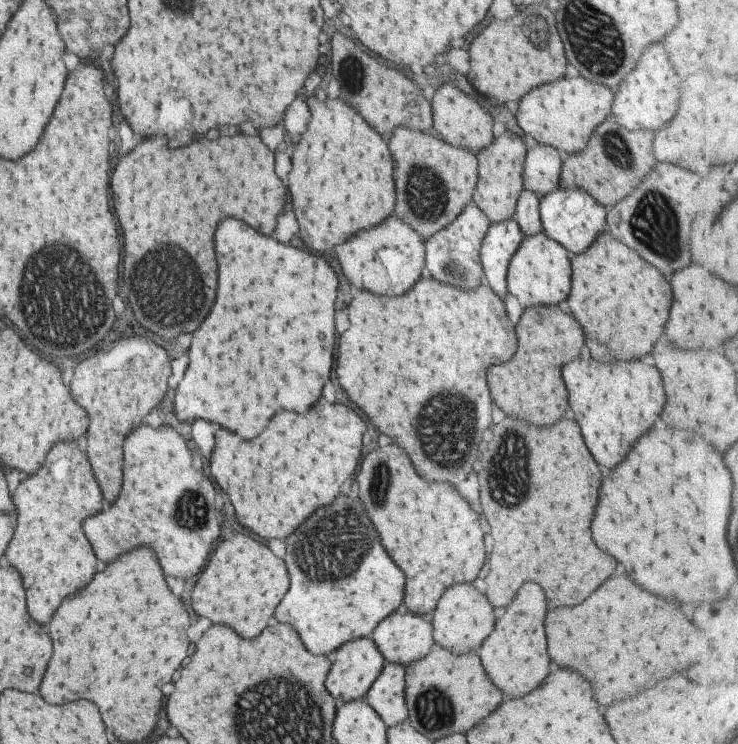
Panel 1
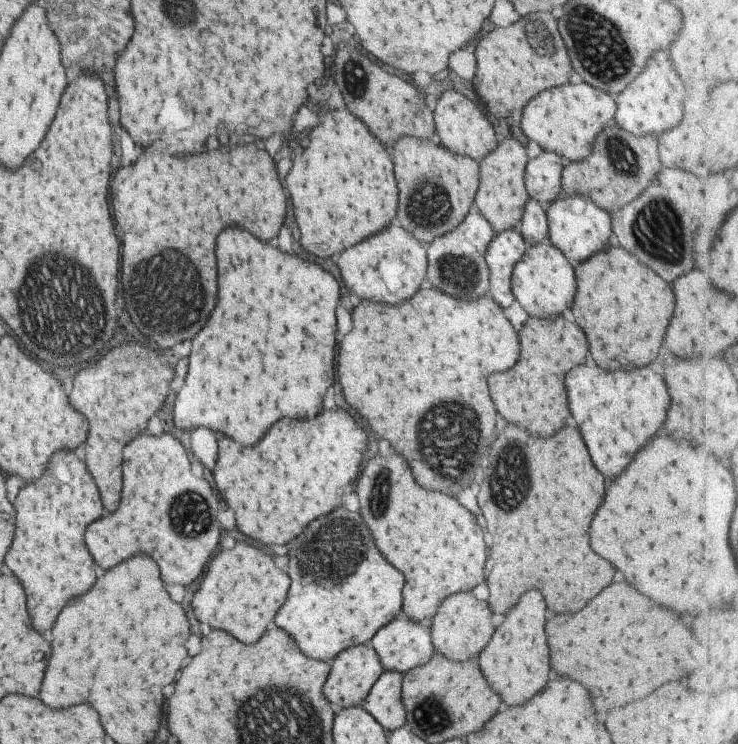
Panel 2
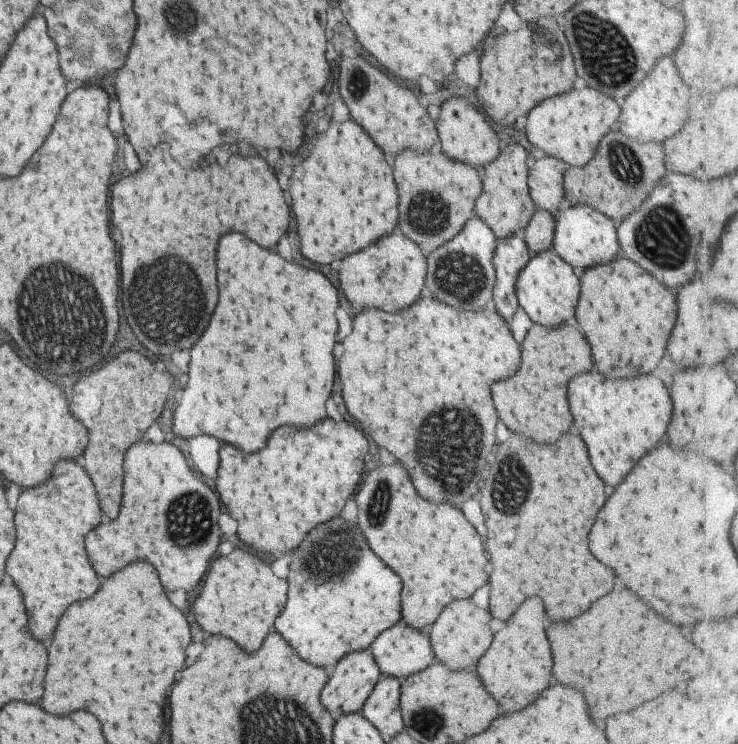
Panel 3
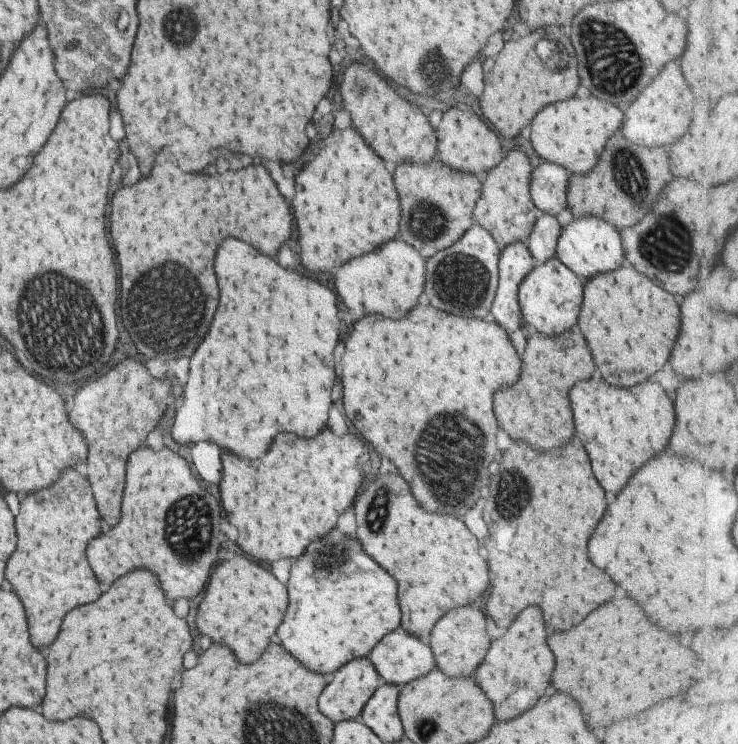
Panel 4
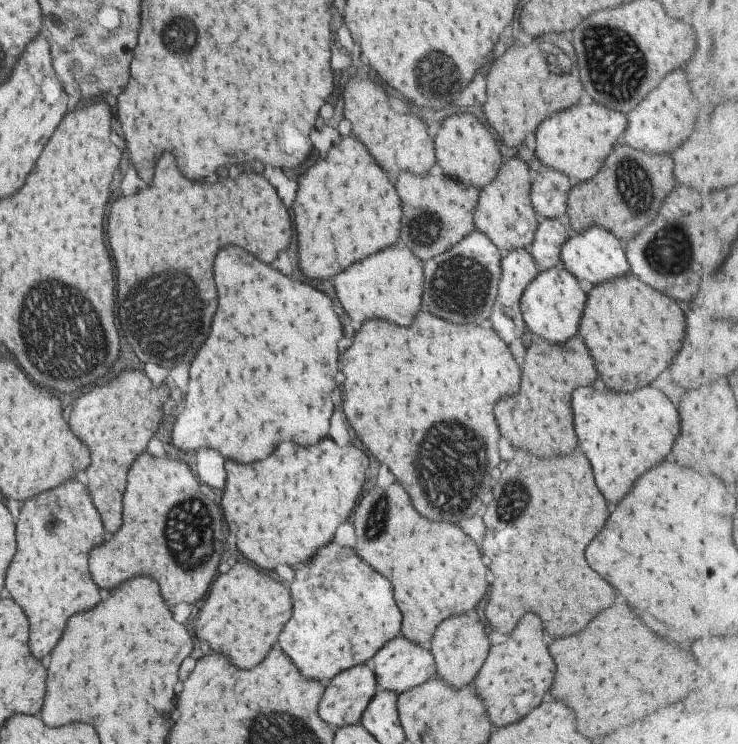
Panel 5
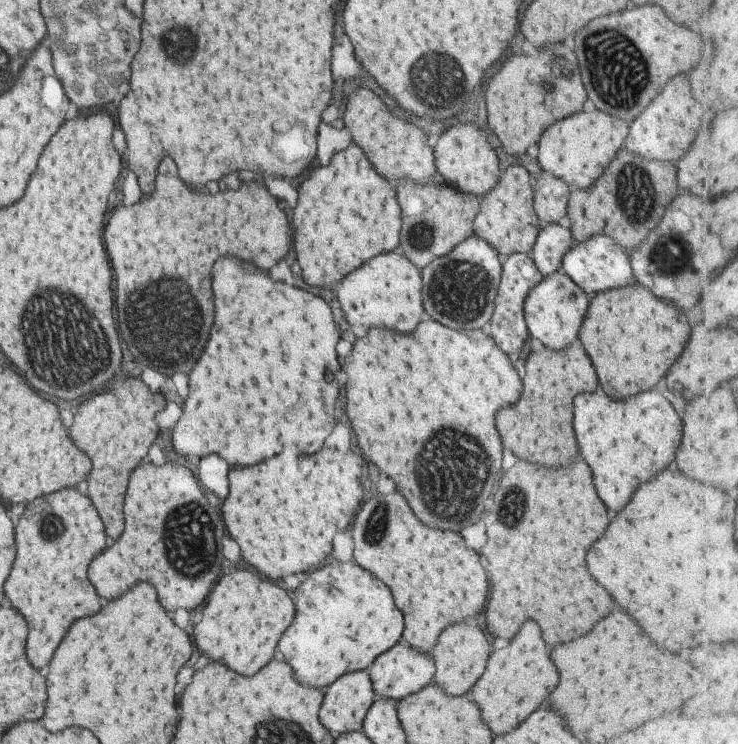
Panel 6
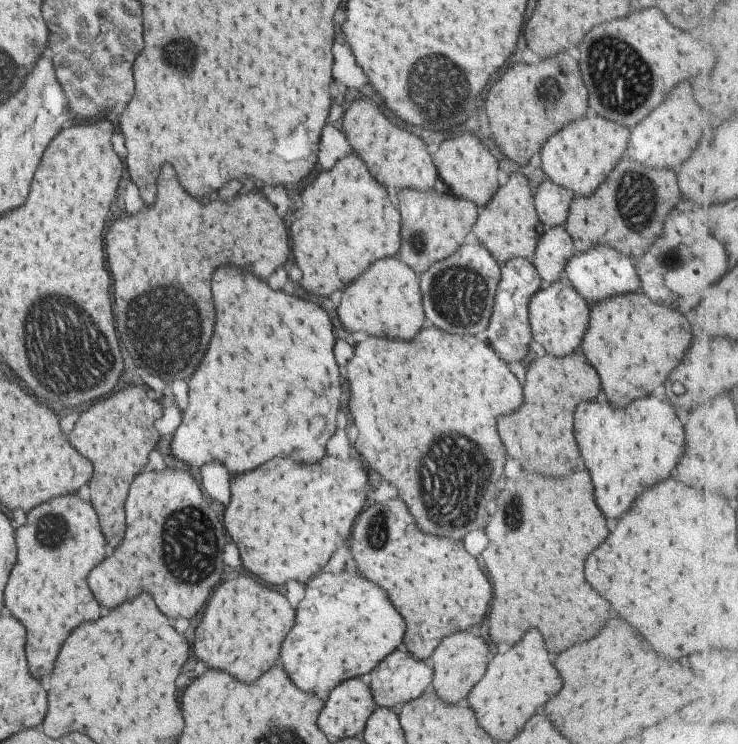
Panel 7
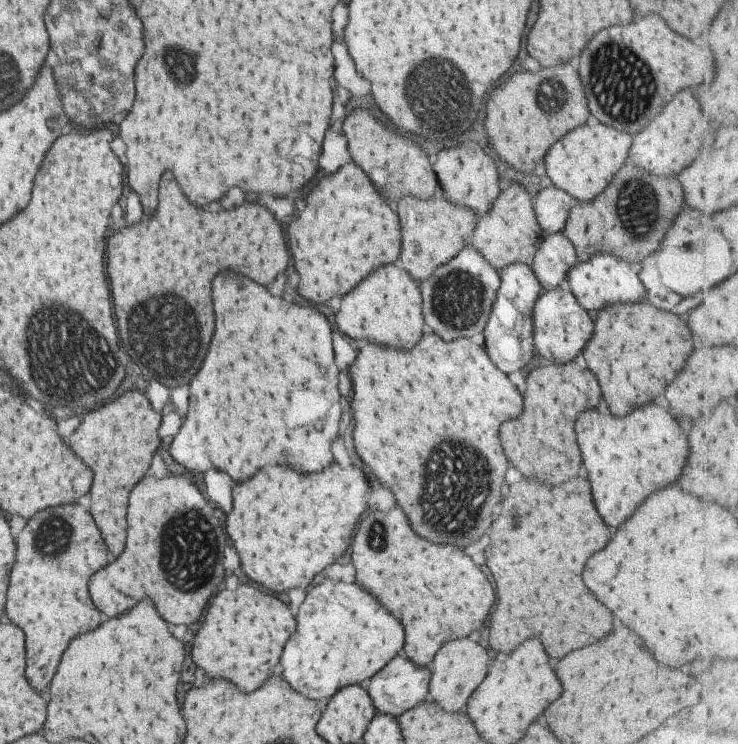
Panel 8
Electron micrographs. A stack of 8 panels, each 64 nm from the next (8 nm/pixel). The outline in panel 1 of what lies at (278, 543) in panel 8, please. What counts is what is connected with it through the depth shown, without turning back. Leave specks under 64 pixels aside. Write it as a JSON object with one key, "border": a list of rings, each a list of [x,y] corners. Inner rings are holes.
{"border":[[[319,400],[309,414],[275,414],[273,422],[251,442],[241,442],[227,430],[215,432],[209,474],[225,490],[237,520],[259,538],[289,536],[317,508],[331,504],[339,486],[351,478],[361,456],[365,424],[343,404]]]}

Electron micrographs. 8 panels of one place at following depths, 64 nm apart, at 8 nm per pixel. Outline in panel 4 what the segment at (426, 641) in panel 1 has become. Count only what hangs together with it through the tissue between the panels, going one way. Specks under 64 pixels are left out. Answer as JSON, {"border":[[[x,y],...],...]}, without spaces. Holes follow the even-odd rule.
{"border":[[[397,628],[378,642],[367,656],[383,684],[403,688],[407,682],[436,668],[431,650]]]}

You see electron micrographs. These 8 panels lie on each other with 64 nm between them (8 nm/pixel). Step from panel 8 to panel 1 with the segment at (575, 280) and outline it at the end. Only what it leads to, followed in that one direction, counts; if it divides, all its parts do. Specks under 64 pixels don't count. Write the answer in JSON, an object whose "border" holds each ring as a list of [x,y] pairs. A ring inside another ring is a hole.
{"border":[[[558,186],[538,201],[543,233],[553,242],[560,244],[568,252],[569,259],[583,253],[593,244],[597,235],[606,232],[606,209],[598,205],[583,189],[563,189]]]}

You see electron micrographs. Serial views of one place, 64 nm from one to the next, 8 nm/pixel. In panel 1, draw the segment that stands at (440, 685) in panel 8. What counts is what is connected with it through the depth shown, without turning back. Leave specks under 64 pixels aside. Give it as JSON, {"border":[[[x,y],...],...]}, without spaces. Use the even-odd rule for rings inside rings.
{"border":[[[461,584],[443,592],[433,610],[433,640],[451,654],[467,654],[477,648],[493,630],[493,610],[485,596],[477,594],[471,586]]]}

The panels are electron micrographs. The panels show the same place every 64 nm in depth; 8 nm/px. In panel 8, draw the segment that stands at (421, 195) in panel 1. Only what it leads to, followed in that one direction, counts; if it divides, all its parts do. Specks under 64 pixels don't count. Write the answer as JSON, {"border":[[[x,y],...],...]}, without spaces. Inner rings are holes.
{"border":[[[403,198],[397,206],[397,216],[401,224],[401,252],[399,264],[413,280],[425,280],[439,265],[448,263],[467,244],[467,236],[472,234],[478,216],[469,209],[451,205],[443,200],[431,199],[421,202],[415,198]]]}

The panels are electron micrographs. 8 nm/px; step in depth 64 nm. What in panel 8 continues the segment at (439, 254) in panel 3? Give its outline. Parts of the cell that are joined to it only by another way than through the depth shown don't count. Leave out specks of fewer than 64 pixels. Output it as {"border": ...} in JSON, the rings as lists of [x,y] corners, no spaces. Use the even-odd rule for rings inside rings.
{"border":[[[466,246],[419,284],[425,324],[445,342],[479,334],[485,326],[499,285],[499,273],[473,247]]]}

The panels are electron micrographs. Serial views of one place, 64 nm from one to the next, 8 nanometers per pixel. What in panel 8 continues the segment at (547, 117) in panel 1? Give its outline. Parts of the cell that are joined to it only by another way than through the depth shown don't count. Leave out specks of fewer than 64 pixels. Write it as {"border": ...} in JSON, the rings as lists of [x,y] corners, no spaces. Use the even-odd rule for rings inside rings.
{"border":[[[603,124],[581,126],[577,130],[571,130],[569,134],[565,134],[565,138],[561,138],[561,142],[555,142],[551,148],[547,149],[545,153],[545,172],[547,172],[547,176],[553,182],[555,188],[566,192],[579,203],[588,203],[609,184],[613,174],[623,166],[623,162],[627,158],[627,152],[629,152],[629,144],[631,144],[631,138],[627,134],[617,132],[613,128],[607,128]]]}

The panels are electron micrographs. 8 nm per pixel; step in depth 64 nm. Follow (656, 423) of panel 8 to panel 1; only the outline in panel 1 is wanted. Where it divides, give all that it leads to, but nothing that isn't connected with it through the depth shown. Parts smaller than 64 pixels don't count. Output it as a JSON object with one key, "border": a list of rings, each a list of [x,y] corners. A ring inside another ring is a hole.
{"border":[[[585,346],[581,348],[581,356],[577,360],[566,362],[560,370],[569,392],[569,408],[579,424],[587,450],[599,466],[617,466],[631,450],[631,444],[651,428],[665,404],[659,372],[641,362],[595,362],[589,358]]]}

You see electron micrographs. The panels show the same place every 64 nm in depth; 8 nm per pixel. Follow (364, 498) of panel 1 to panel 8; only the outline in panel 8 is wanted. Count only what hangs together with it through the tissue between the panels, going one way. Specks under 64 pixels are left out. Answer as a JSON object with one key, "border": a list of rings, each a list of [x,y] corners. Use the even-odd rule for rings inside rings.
{"border":[[[399,508],[373,512],[363,522],[359,522],[351,542],[351,564],[355,568],[357,584],[375,596],[401,622],[405,630],[405,656],[417,666],[427,666],[441,644],[463,638],[469,632],[477,632],[493,604],[493,588],[485,580],[483,572],[471,562],[471,558],[467,558],[457,548],[439,546],[417,538]]]}

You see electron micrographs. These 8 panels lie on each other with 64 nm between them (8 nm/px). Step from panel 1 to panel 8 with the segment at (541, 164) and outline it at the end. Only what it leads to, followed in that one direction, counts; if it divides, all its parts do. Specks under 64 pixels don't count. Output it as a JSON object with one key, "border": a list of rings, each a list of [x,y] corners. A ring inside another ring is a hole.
{"border":[[[558,188],[539,190],[534,195],[532,207],[543,236],[561,232],[569,209],[575,203],[576,200],[573,197]]]}

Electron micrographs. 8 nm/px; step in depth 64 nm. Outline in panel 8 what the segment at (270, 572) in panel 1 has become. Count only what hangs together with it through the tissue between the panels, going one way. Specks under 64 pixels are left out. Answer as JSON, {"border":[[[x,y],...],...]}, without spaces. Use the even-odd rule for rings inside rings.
{"border":[[[239,584],[235,590],[221,590],[209,602],[201,628],[191,644],[191,660],[203,670],[205,678],[233,682],[237,690],[249,694],[271,676],[281,648],[293,630],[295,620],[283,602],[263,594],[253,584]]]}

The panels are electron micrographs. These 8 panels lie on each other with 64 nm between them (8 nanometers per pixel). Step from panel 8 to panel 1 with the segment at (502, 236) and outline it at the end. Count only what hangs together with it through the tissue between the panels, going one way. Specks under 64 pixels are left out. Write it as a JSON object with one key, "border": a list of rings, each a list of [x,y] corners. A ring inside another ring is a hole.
{"border":[[[509,133],[495,136],[491,144],[476,154],[478,175],[472,202],[491,223],[513,220],[522,187],[522,166],[526,155],[523,141]]]}

